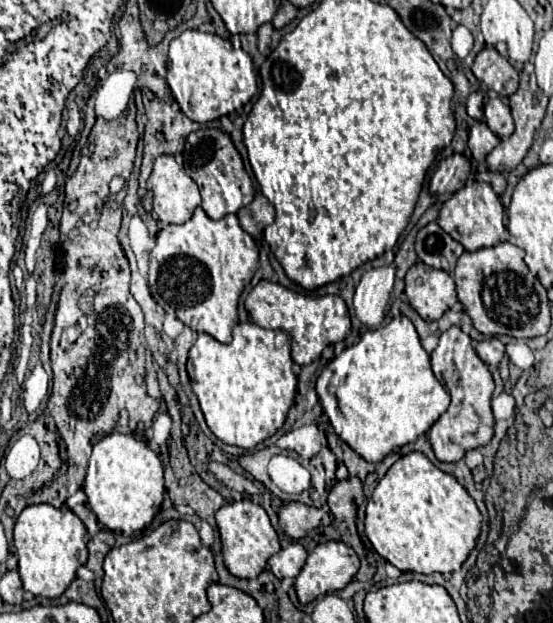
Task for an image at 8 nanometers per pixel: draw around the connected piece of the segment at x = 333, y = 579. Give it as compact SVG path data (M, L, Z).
M328 541L324 545L318 545L306 559L306 565L302 567L300 575L296 577L296 593L298 593L298 601L302 605L308 605L312 603L316 597L320 595L326 595L326 593L334 593L334 591L340 591L344 589L356 575L360 567L360 561L358 561L358 555L344 543L336 543L336 541Z

